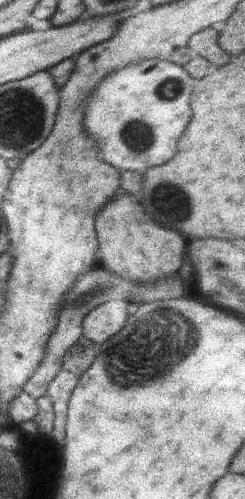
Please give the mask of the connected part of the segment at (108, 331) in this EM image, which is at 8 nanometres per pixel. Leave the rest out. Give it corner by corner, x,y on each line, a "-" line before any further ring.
112,299
104,307
96,307
84,319
83,336
98,345
107,342
124,327
129,315
126,305
124,301

